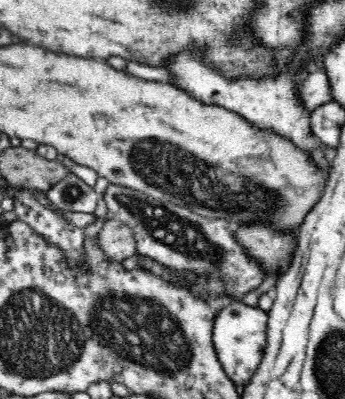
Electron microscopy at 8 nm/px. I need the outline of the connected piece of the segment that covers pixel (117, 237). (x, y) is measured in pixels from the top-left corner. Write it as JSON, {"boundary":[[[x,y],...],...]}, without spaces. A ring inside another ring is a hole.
{"boundary":[[[105,220],[96,244],[113,261],[121,262],[138,253],[132,229],[121,220]]]}

